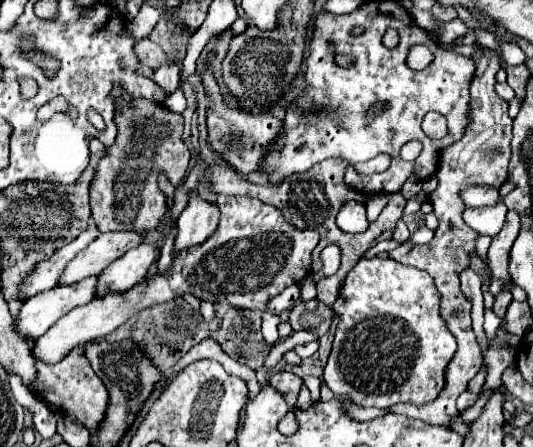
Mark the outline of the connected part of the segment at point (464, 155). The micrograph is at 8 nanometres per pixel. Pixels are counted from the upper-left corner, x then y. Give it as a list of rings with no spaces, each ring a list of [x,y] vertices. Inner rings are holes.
[[[486,49],[484,53],[474,55],[474,63],[476,63],[476,77],[472,81],[472,123],[466,135],[442,153],[440,171],[436,173],[438,187],[432,193],[432,205],[434,205],[434,215],[438,217],[438,229],[434,233],[434,239],[426,245],[404,247],[402,243],[388,255],[402,265],[424,269],[428,275],[432,275],[436,289],[440,291],[440,317],[444,319],[446,327],[452,331],[458,343],[458,349],[446,367],[446,385],[440,391],[438,399],[432,403],[424,403],[424,405],[398,403],[390,407],[390,411],[412,417],[412,419],[420,419],[430,425],[442,425],[442,427],[450,427],[452,421],[458,417],[456,399],[460,393],[468,389],[468,381],[482,367],[482,353],[476,343],[476,337],[472,331],[472,319],[470,319],[472,305],[468,303],[468,299],[464,299],[464,293],[460,291],[460,273],[470,267],[470,255],[474,255],[476,251],[474,245],[476,245],[478,233],[462,221],[462,213],[466,205],[460,199],[460,191],[472,185],[498,189],[508,179],[510,139],[512,139],[512,119],[508,117],[508,103],[500,99],[494,91],[496,73],[500,69],[498,55]]]

